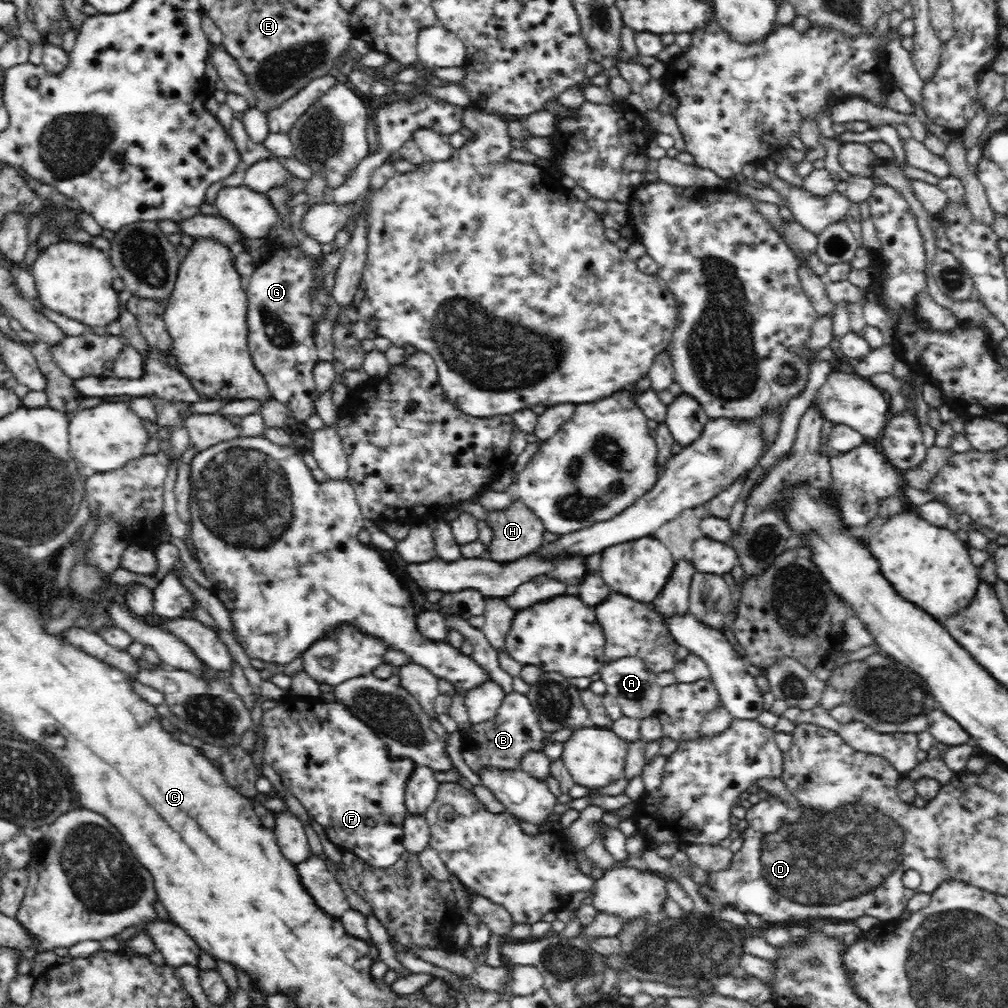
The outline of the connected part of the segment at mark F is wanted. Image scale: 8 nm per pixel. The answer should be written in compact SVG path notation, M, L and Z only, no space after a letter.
M289 697L278 701L277 705L262 714L261 718L262 736L264 736L264 759L268 765L280 776L282 785L288 789L308 811L310 818L324 828L326 835L341 850L352 851L358 858L366 861L369 865L378 868L386 868L393 865L400 855L405 851L404 846L404 818L408 814L405 805L406 782L416 765L413 762L406 761L402 756L391 755L391 751L384 745L384 741L378 738L378 735L357 716L354 716L343 704L339 702L325 703L314 699L305 699L304 697Z

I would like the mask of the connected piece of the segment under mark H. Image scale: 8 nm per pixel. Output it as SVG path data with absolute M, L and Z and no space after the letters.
M513 500L505 510L487 511L485 521L492 529L492 538L487 548L489 557L496 562L512 562L539 551L545 528L541 520L522 502Z

